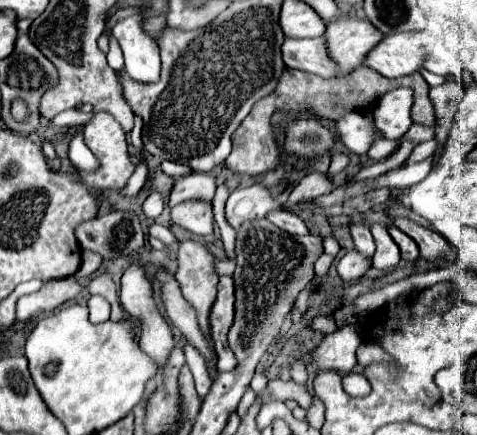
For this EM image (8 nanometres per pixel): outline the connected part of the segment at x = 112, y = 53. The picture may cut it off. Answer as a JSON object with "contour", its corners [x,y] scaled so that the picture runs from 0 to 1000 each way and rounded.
{"contour":[[[233,90],[233,113],[224,122],[224,140],[241,163],[258,159],[258,117],[254,117],[254,108],[249,108],[249,99],[241,90]]]}

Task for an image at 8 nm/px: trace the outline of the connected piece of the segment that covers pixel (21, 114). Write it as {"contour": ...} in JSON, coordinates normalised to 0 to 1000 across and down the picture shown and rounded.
{"contour":[[[31,228],[27,241],[23,241],[23,264],[36,274],[36,278],[55,278],[61,269],[61,251],[57,251],[57,237],[44,232],[44,228]]]}

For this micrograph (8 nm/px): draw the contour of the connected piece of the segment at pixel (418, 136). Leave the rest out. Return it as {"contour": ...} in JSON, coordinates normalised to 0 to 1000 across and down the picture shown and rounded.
{"contour":[[[866,287],[841,320],[853,320],[853,324],[866,324],[866,329],[887,329],[887,324],[899,324],[912,315],[912,301],[908,292],[887,292],[887,287]]]}

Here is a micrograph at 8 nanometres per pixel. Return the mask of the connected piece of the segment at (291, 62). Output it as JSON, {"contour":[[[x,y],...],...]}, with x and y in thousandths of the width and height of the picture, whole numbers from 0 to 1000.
{"contour":[[[681,85],[660,90],[597,90],[593,99],[593,140],[610,159],[631,159],[660,168],[669,177],[694,182],[711,172],[706,149],[690,131]]]}

